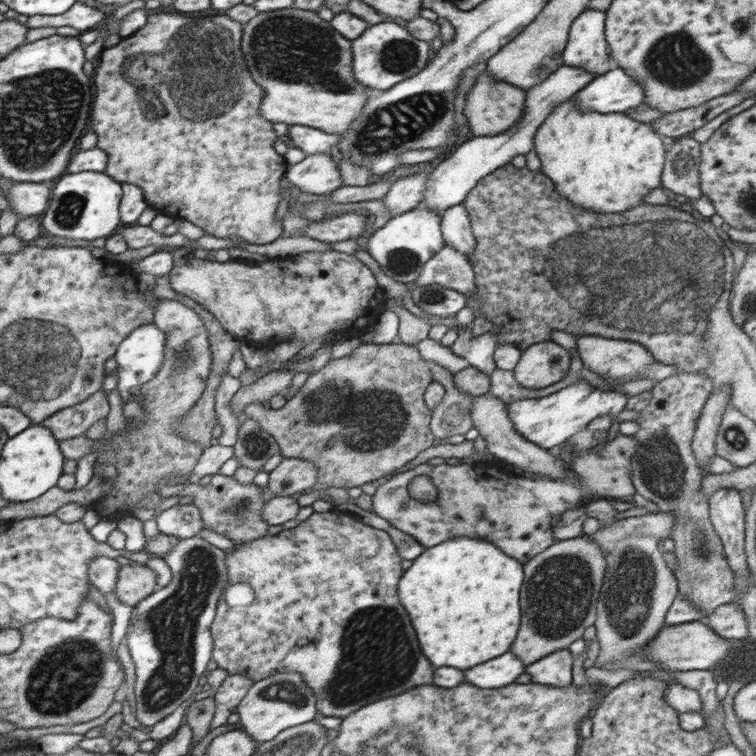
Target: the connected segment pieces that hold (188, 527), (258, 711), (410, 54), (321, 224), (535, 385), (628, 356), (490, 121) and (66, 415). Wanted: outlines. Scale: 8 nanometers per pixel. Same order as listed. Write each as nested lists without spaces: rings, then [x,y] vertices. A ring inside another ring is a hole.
[[[192,504],[169,507],[155,515],[155,520],[160,534],[178,539],[196,536],[203,528],[199,510]]]
[[[279,672],[279,674],[273,674],[273,676],[255,681],[255,683],[248,688],[247,694],[240,700],[240,703],[237,704],[237,714],[239,715],[238,723],[239,726],[241,726],[241,730],[243,730],[247,736],[251,736],[253,740],[257,740],[257,742],[259,742],[259,740],[265,742],[265,740],[271,740],[278,732],[289,728],[289,726],[303,724],[303,722],[313,720],[315,707],[315,696],[313,696],[311,690],[307,690],[307,688],[303,686],[303,680],[301,680],[299,674],[295,672],[285,672],[285,674]],[[281,682],[293,684],[295,692],[299,692],[299,696],[303,698],[303,702],[293,702],[293,704],[289,704],[289,702],[283,702],[283,700],[267,700],[267,698],[261,696],[261,690],[265,690],[267,686],[273,686],[273,684],[281,684]]]
[[[381,22],[368,26],[367,30],[351,42],[352,76],[360,86],[384,91],[395,84],[413,77],[424,69],[429,56],[427,43],[417,40],[403,25]]]
[[[351,212],[338,217],[325,216],[318,221],[309,221],[305,229],[307,238],[331,243],[355,239],[363,231],[366,222],[365,213]]]
[[[549,340],[524,348],[512,372],[519,386],[539,390],[559,382],[567,368],[567,350]]]
[[[573,335],[577,358],[595,374],[625,380],[643,374],[654,364],[651,353],[637,341],[613,340],[599,335]]]
[[[487,71],[481,72],[470,88],[465,93],[463,116],[474,136],[492,136],[503,132],[513,127],[513,123],[517,123],[517,119],[521,119],[524,114],[526,92],[506,82],[497,82]]]
[[[101,389],[89,399],[49,416],[43,426],[53,430],[57,440],[81,437],[101,418],[109,414],[106,392]]]

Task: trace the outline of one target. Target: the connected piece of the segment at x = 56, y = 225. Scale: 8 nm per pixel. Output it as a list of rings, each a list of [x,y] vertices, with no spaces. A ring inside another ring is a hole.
[[[103,172],[66,173],[57,182],[49,208],[42,216],[43,228],[52,236],[73,240],[95,240],[111,236],[123,227],[121,202],[123,201],[121,182]]]

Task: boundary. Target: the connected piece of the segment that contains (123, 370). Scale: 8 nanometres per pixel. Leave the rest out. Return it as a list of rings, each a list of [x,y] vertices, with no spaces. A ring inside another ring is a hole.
[[[155,322],[136,328],[116,352],[117,388],[122,403],[130,398],[133,389],[153,380],[164,362],[167,338]]]

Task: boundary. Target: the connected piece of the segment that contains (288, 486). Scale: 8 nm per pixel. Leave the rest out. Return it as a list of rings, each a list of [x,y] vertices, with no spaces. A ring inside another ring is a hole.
[[[283,457],[268,472],[267,488],[275,495],[296,497],[317,483],[317,469],[311,461]]]

